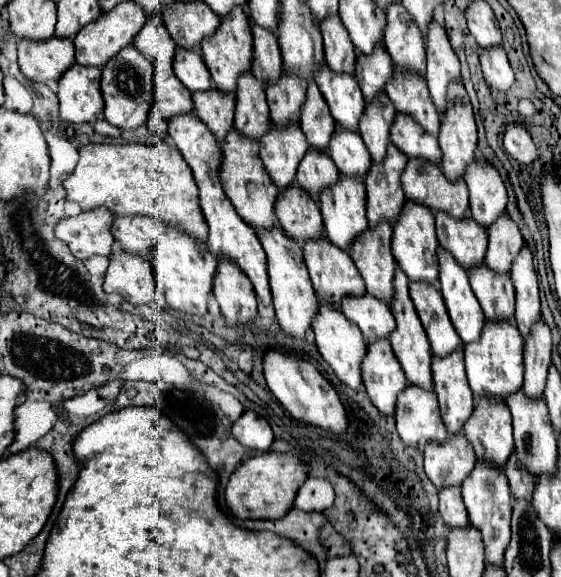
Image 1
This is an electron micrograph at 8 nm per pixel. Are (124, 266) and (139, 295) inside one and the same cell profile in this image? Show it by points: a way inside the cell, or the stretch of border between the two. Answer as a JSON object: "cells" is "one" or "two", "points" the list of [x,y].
{"cells":"one","points":[[131,279]]}

